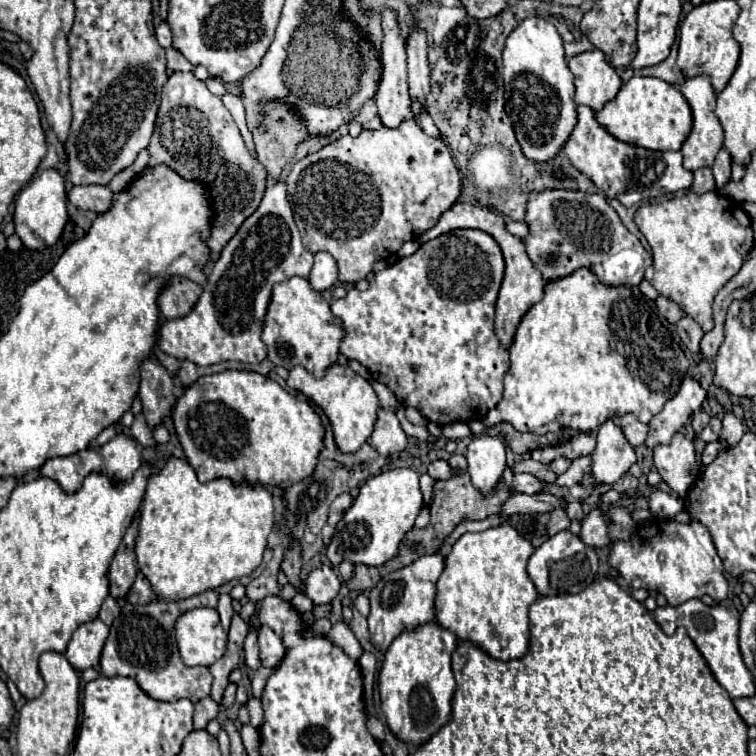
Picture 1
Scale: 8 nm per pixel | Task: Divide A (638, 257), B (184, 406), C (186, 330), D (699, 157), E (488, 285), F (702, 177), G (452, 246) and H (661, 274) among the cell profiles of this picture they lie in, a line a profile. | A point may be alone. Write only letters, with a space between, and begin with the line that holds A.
A
B
C
D
E G
F
H

